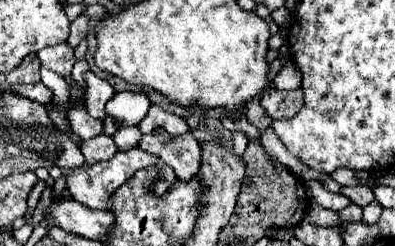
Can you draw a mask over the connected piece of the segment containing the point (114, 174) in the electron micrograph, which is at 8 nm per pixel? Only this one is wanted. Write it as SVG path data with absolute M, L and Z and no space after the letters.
M139 147L129 149L129 151L117 151L117 153L115 153L111 159L107 159L107 161L99 161L99 163L95 163L95 165L89 167L89 169L77 169L77 171L73 171L73 173L67 177L67 189L69 189L69 193L71 193L71 197L73 197L75 201L79 201L79 203L83 203L83 205L87 205L87 207L91 207L91 209L109 209L109 197L111 197L111 193L113 193L117 187L121 187L129 177L133 177L133 173L135 173L137 169L143 169L143 167L147 167L147 165L157 165L157 167L161 167L159 181L157 181L151 189L153 189L155 195L163 195L163 193L169 189L169 185L173 183L175 173L173 173L173 169L167 167L159 157L147 153L147 151L139 149Z

